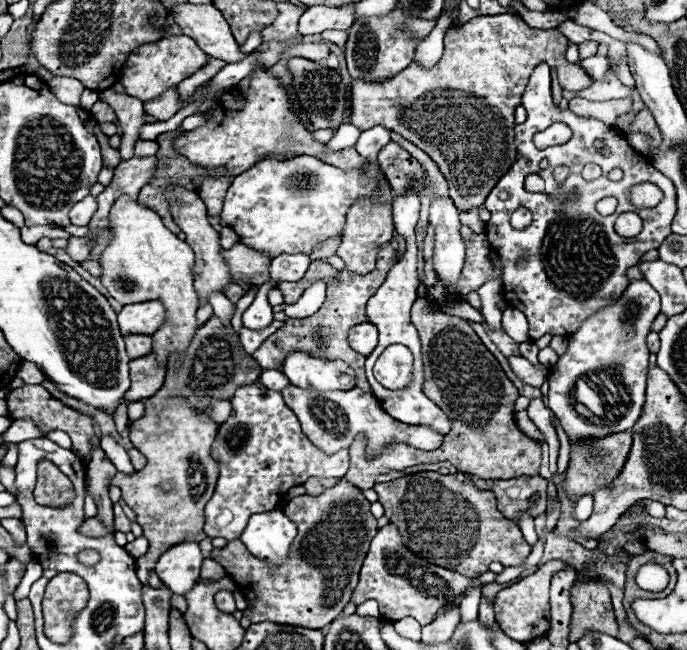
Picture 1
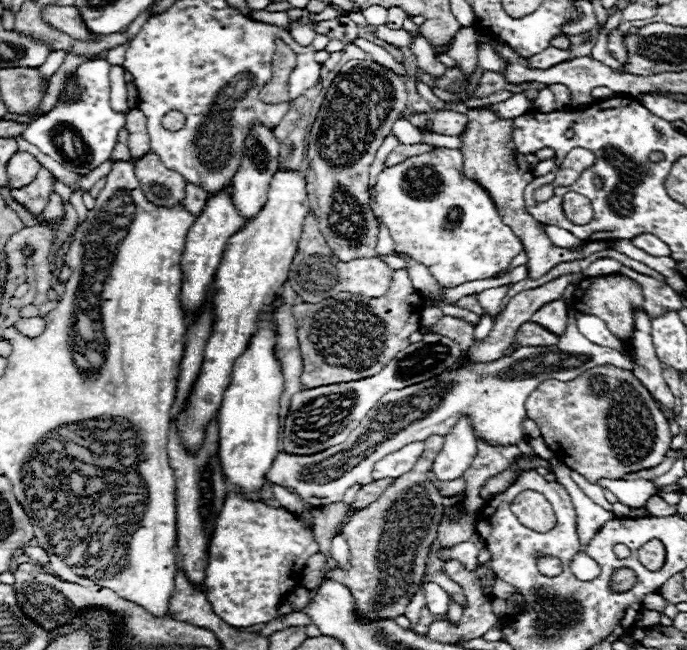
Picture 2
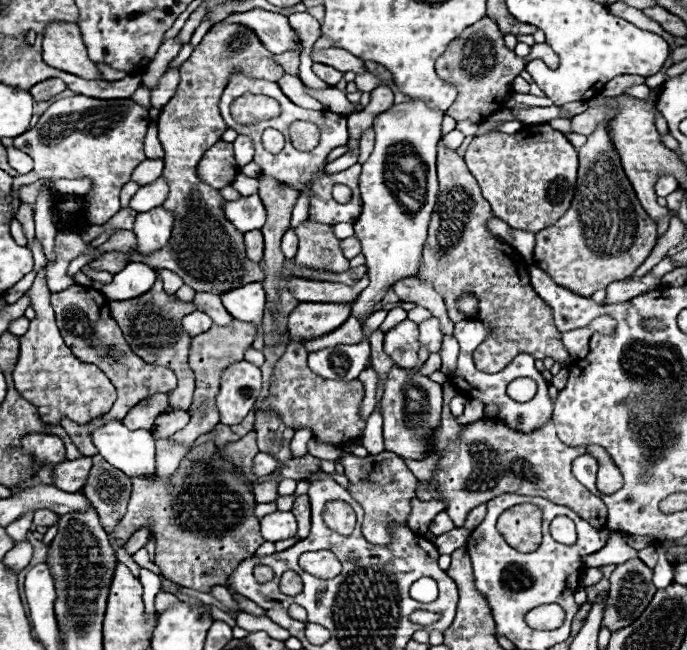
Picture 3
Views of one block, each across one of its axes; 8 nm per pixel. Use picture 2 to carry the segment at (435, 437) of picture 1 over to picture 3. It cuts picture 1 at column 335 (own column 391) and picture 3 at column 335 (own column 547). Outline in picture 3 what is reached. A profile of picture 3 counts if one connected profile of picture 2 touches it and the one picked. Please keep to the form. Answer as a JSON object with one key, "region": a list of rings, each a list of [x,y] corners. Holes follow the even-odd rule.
{"region":[[[378,310],[364,322],[364,338],[360,344],[334,346],[312,352],[308,356],[310,370],[330,380],[342,380],[342,382],[354,380],[370,360],[370,334],[382,324],[386,314],[388,314],[386,310]]]}

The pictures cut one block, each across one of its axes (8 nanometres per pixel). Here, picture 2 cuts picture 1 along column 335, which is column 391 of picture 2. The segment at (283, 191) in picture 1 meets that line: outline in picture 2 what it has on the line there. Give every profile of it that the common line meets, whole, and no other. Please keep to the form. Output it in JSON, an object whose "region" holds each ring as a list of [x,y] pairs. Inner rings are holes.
{"region":[[[437,147],[404,160],[396,168],[382,170],[376,176],[374,200],[370,200],[370,208],[388,228],[396,252],[426,264],[444,288],[494,278],[522,252],[522,242],[502,222],[490,194],[476,180],[466,178],[462,168],[464,154],[460,149]]]}

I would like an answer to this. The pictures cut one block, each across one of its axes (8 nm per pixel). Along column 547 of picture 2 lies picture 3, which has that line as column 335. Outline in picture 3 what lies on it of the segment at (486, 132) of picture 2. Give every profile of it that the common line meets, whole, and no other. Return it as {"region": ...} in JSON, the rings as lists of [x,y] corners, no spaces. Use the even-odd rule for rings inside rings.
{"region":[[[306,220],[294,228],[294,232],[298,236],[298,252],[294,256],[296,266],[328,272],[346,272],[350,268],[330,224]]]}

